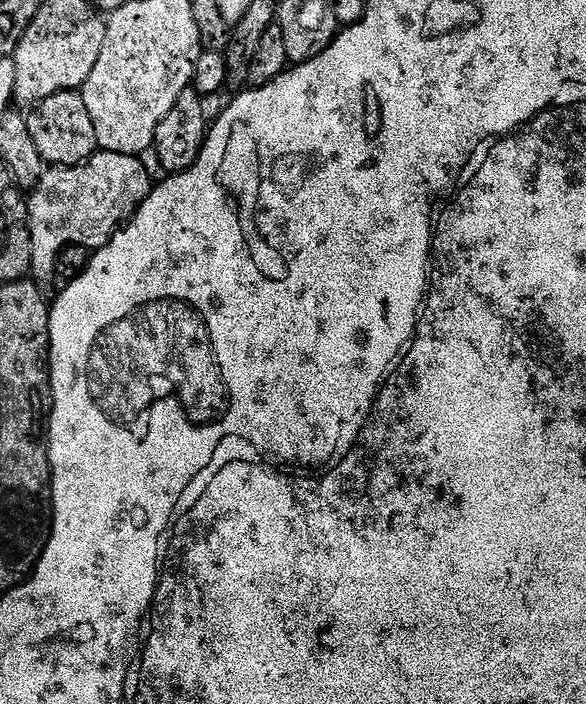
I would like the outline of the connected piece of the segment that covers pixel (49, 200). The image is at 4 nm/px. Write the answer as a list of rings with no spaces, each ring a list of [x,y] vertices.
[[[100,150],[73,168],[52,166],[45,171],[27,201],[28,229],[32,235],[31,275],[37,281],[45,282],[57,275],[63,248],[69,244],[80,244],[89,250],[101,248],[138,211],[154,187],[144,162],[139,156]]]

